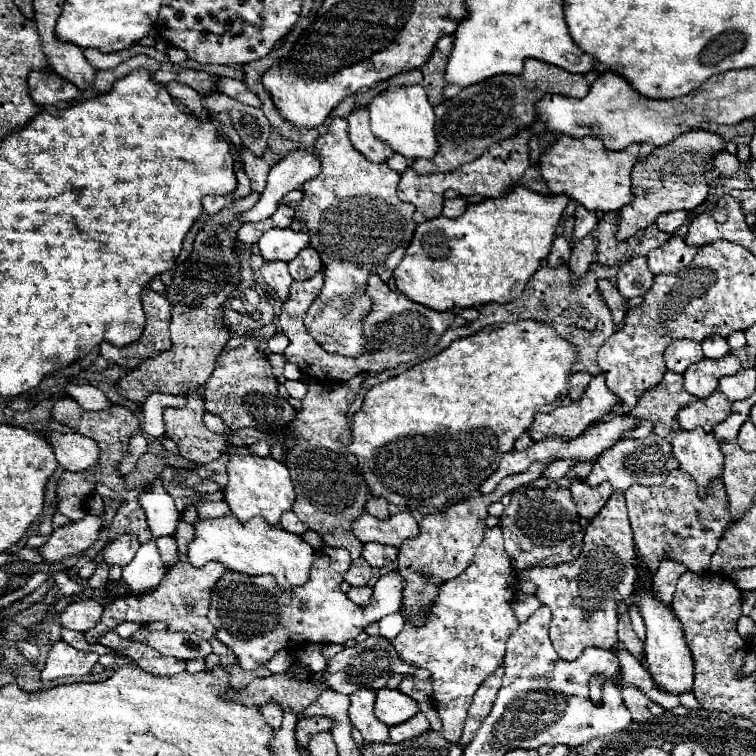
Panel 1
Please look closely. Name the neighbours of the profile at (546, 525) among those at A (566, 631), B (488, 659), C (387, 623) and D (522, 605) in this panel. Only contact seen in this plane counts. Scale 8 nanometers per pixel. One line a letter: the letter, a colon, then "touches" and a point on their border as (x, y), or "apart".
A: touches (558, 563)
B: touches (505, 549)
C: apart
D: apart

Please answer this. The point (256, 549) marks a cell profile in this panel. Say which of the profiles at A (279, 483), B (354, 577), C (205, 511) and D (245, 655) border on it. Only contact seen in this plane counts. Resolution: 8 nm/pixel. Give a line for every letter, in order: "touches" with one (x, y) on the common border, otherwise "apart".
A: touches (252, 517)
B: apart
C: touches (214, 517)
D: touches (275, 578)

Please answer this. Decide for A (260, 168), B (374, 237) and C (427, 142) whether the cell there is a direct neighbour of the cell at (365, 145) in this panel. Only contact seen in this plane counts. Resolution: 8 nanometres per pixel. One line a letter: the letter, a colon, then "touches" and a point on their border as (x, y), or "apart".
A: apart
B: touches (357, 149)
C: touches (375, 134)

